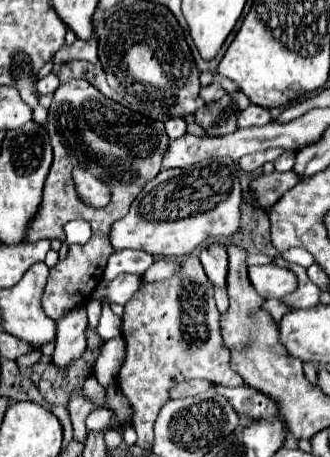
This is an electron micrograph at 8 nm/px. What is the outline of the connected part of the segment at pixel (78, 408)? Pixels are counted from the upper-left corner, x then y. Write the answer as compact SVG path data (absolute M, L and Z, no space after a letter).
M79 390L71 402L69 402L69 412L71 412L71 422L73 422L73 430L75 430L75 438L77 440L85 440L87 436L87 428L85 428L85 418L87 414L95 408L95 404L83 396L83 392Z

